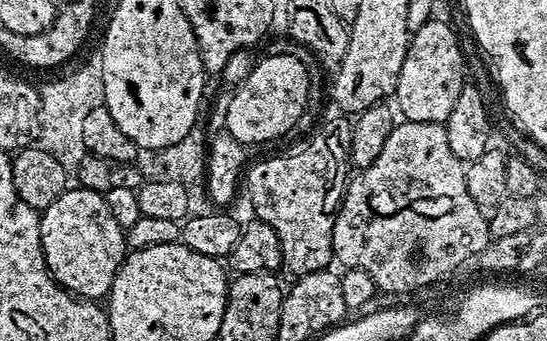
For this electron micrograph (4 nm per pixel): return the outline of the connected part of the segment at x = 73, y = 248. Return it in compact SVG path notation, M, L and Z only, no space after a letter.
M81 186L67 187L66 191L60 194L60 198L56 198L56 202L52 202L52 206L41 209L38 225L40 226L44 258L50 275L75 297L95 302L101 301L101 296L102 299L109 297L110 287L116 278L118 267L128 255L128 249L124 229L108 211L105 195Z

